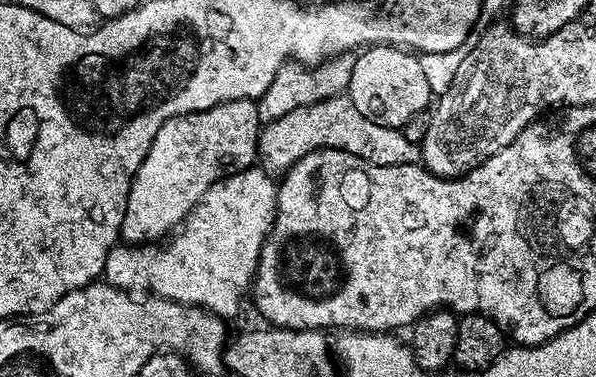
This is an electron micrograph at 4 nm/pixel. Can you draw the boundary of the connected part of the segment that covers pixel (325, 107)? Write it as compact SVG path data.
M347 95L329 96L309 108L296 108L290 114L274 122L264 124L260 129L260 141L256 147L259 167L269 176L280 178L306 153L316 148L342 148L366 162L407 162L421 163L420 145L410 142L403 131L387 128L370 122L348 99Z

